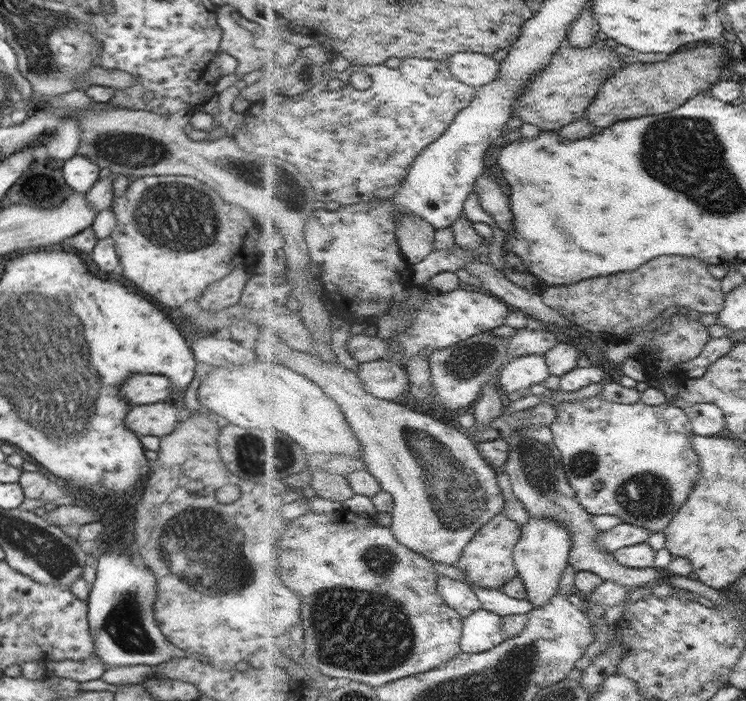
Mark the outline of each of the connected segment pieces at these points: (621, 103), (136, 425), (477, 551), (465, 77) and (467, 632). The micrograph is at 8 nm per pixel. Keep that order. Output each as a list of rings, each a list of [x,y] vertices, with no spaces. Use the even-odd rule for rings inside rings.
[[[714,42],[714,46],[684,50],[656,64],[644,64],[644,62],[628,64],[624,70],[619,70],[618,74],[611,76],[605,82],[595,104],[588,109],[587,117],[596,125],[597,132],[604,132],[606,128],[612,128],[622,120],[678,110],[691,98],[708,91],[708,84],[714,84],[718,72],[722,70],[720,60],[724,53],[728,53],[726,46]],[[708,58],[712,64],[712,72],[708,72]]]
[[[173,401],[134,405],[125,416],[125,425],[139,436],[163,437],[176,429],[178,410]]]
[[[504,512],[480,529],[457,562],[457,567],[464,571],[467,582],[484,588],[504,589],[513,578],[518,577],[520,571],[516,564],[515,548],[523,537],[523,527]]]
[[[460,52],[448,62],[456,78],[477,89],[492,84],[501,75],[501,63],[480,52]]]
[[[480,609],[465,620],[463,652],[488,652],[509,638],[504,617],[497,612]]]

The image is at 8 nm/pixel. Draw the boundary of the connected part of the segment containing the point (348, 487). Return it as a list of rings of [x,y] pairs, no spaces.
[[[321,469],[313,472],[313,492],[329,500],[334,507],[339,506],[344,500],[350,500],[356,493],[346,475],[330,474]]]

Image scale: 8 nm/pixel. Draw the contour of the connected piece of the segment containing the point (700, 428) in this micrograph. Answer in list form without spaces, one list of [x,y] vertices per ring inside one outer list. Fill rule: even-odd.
[[[710,402],[698,403],[685,411],[691,415],[696,434],[713,439],[726,434],[725,416],[719,406]]]

